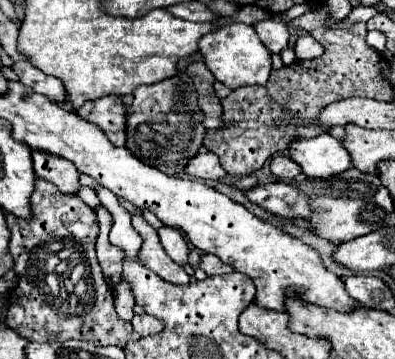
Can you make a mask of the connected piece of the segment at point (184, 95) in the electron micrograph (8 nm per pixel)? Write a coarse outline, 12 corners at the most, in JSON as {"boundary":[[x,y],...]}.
{"boundary":[[187,73],[123,95],[127,149],[179,175],[205,113]]}

